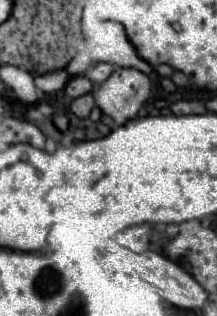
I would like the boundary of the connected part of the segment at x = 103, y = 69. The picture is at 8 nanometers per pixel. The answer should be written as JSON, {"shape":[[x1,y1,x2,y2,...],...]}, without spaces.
{"shape":[[96,64,96,66,92,66,90,70,86,70,86,78,88,80,94,80,96,84,100,84,100,82,104,82,108,76,110,76,110,72,114,70,114,66,112,64]]}

